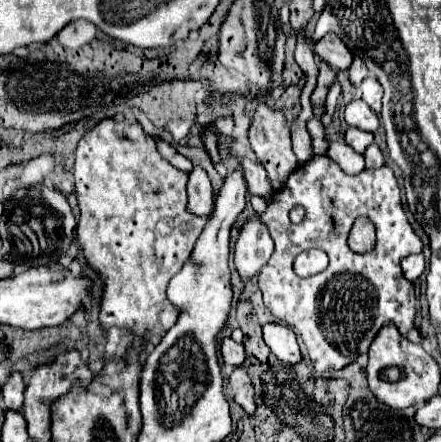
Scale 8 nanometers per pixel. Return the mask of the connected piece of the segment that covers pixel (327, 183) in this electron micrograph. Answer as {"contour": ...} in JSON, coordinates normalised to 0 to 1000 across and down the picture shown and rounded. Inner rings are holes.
{"contour":[[[710,353],[651,403],[628,452],[592,489],[624,548],[615,588],[587,615],[596,683],[633,729],[683,756],[723,846],[773,837],[828,801],[850,756],[882,729],[927,760],[941,738],[946,679],[905,597],[927,575],[955,575],[959,548],[923,498],[900,403],[882,376],[791,398],[751,357]],[[669,466],[692,471],[683,507],[655,498],[655,475]],[[814,489],[837,493],[855,516],[855,557],[837,575],[805,575],[787,557],[787,529]],[[701,561],[741,570],[746,602],[719,624],[678,629],[664,615],[664,588]]]}

